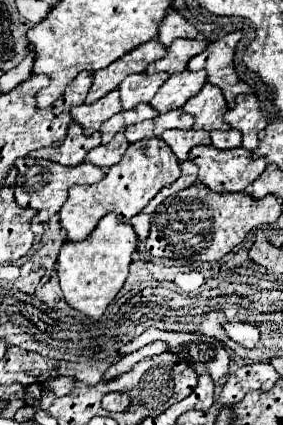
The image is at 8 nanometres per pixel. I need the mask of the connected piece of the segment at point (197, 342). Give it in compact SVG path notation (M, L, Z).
M146 329L124 347L124 353L132 353L156 339L166 341L170 345L170 351L182 357L182 361L186 361L190 367L194 367L198 375L208 371L216 385L224 383L230 359L222 343L214 337L206 337L200 333L168 333L160 329Z

